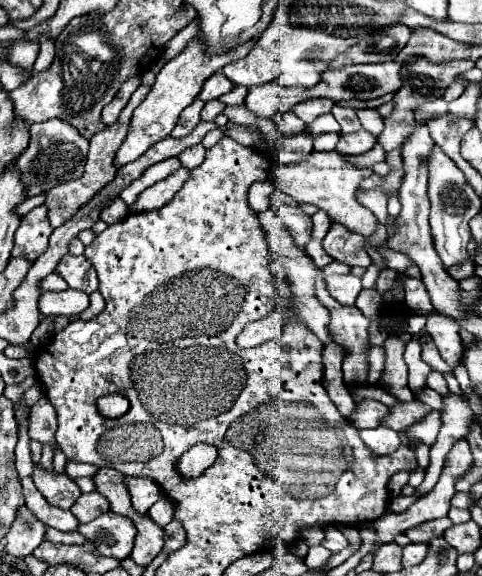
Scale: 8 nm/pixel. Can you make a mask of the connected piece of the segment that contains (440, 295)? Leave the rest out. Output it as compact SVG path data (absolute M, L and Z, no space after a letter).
M416 126L416 130L412 132L412 136L408 138L408 142L404 142L404 146L402 146L404 170L406 170L404 182L402 182L402 186L398 190L398 200L400 200L402 208L400 208L398 218L396 218L396 234L388 238L386 246L390 250L398 250L398 252L406 254L410 260L414 260L418 264L420 272L422 272L422 282L426 284L426 288L430 292L430 298L432 298L432 304L436 306L436 310L442 312L442 314L446 314L446 316L452 316L452 318L460 320L466 314L460 314L456 310L458 282L452 280L446 274L446 270L444 270L444 266L440 262L440 256L436 254L429 225L430 202L427 195L428 156L432 152L432 148L434 148L434 140L430 138L427 126Z

